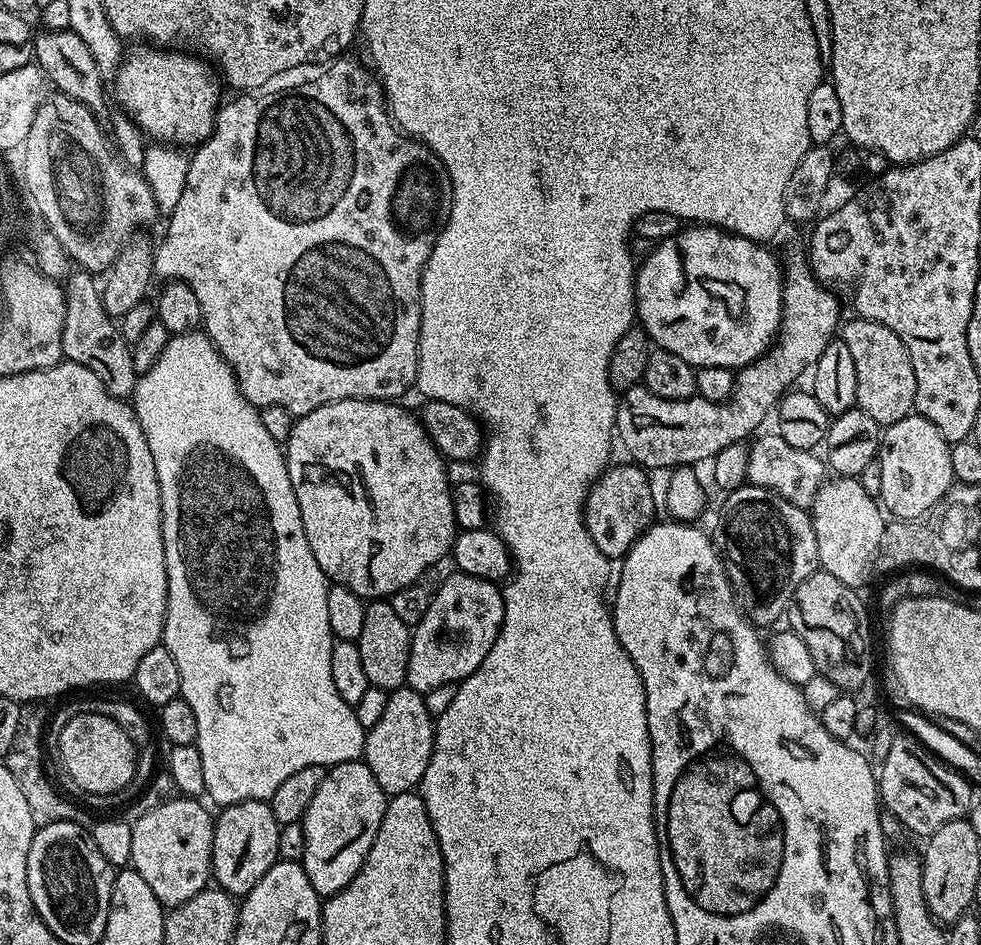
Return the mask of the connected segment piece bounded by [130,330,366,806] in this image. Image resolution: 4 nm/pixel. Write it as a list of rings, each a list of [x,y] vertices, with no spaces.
[[[200,330],[181,332],[169,339],[168,344],[161,354],[158,355],[157,361],[150,366],[148,372],[139,373],[136,388],[132,391],[130,397],[130,403],[132,409],[136,411],[138,422],[142,426],[142,434],[146,434],[146,442],[150,446],[150,454],[154,454],[154,470],[158,474],[158,486],[160,487],[160,497],[162,498],[162,542],[164,543],[166,574],[168,575],[168,597],[166,598],[166,618],[164,619],[164,639],[162,643],[166,650],[170,650],[170,654],[178,666],[180,696],[188,703],[190,710],[194,710],[194,718],[198,721],[198,734],[196,735],[195,746],[198,754],[202,754],[202,774],[206,777],[207,799],[212,799],[214,803],[220,804],[219,806],[241,804],[247,800],[268,802],[271,801],[274,790],[278,790],[278,786],[282,786],[282,782],[286,782],[286,778],[290,778],[290,774],[294,774],[294,770],[303,770],[305,766],[331,766],[361,759],[364,755],[366,730],[358,722],[355,707],[342,702],[342,697],[339,696],[338,690],[334,690],[334,678],[330,675],[330,654],[332,653],[332,645],[334,643],[334,637],[330,630],[330,618],[326,611],[326,594],[328,593],[330,581],[322,570],[322,566],[318,566],[318,558],[314,558],[314,550],[310,550],[310,546],[306,542],[306,530],[302,526],[302,514],[298,510],[298,498],[290,486],[288,462],[281,441],[270,438],[266,426],[262,426],[262,418],[256,405],[250,403],[242,394],[242,390],[236,381],[236,376],[232,373],[232,367],[225,362],[209,336]]]

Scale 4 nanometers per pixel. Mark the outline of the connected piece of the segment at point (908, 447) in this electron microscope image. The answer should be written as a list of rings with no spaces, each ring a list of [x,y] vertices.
[[[909,414],[898,422],[887,425],[883,429],[880,438],[880,454],[878,459],[882,466],[882,490],[878,497],[883,511],[889,517],[897,520],[909,520],[918,518],[918,514],[926,514],[934,502],[938,502],[954,484],[952,467],[950,466],[950,454],[952,449],[948,441],[942,438],[938,426],[930,422],[924,416]]]

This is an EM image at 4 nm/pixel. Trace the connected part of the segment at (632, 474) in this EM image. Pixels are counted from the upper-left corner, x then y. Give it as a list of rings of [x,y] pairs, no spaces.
[[[635,462],[627,463],[613,463],[605,468],[588,491],[588,501],[584,503],[584,524],[590,530],[590,538],[594,538],[594,544],[609,558],[623,558],[630,546],[634,546],[638,537],[654,523],[656,500],[652,497],[649,473]]]

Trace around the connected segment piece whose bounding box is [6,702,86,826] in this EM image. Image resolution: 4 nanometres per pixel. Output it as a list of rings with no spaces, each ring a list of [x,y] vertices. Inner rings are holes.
[[[28,702],[23,705],[20,709],[20,717],[18,718],[18,734],[14,734],[14,746],[10,746],[10,750],[8,751],[8,755],[6,757],[6,763],[8,765],[8,769],[10,770],[10,774],[14,774],[14,782],[18,782],[19,788],[22,789],[22,795],[26,797],[26,806],[30,806],[30,818],[36,825],[42,824],[49,824],[50,822],[74,822],[75,824],[84,824],[86,818],[84,818],[84,812],[82,809],[79,808],[76,804],[71,804],[70,801],[67,800],[66,797],[63,796],[62,793],[59,792],[58,789],[55,788],[54,785],[48,781],[48,776],[44,773],[44,728],[46,732],[46,725],[49,723],[50,720],[50,712],[43,703],[40,702]]]

